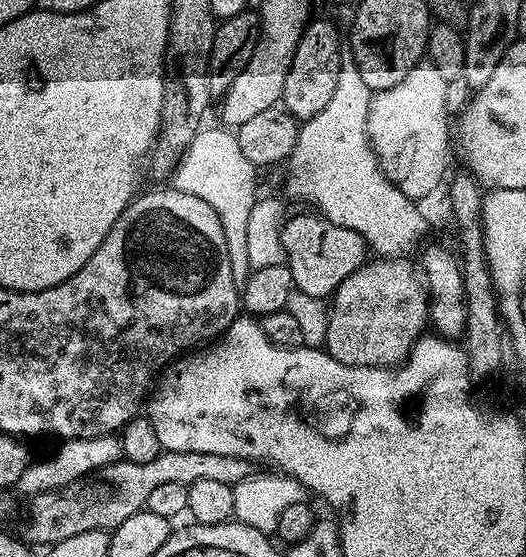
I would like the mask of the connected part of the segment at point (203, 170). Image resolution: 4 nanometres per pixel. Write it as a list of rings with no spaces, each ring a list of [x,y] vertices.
[[[217,127],[218,129],[199,128],[198,134],[192,139],[192,143],[187,147],[182,160],[178,162],[178,168],[172,174],[173,188],[184,191],[188,195],[196,195],[196,199],[204,199],[212,211],[220,219],[224,227],[224,239],[228,247],[228,259],[232,263],[232,279],[243,287],[249,281],[252,272],[248,263],[248,214],[252,211],[254,202],[259,196],[258,177],[256,167],[246,158],[244,151],[240,151],[240,143],[237,136],[229,128]]]

